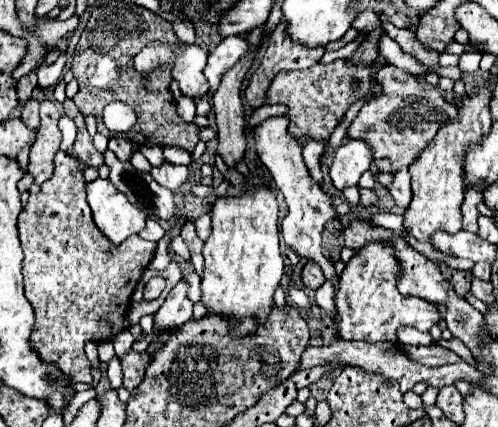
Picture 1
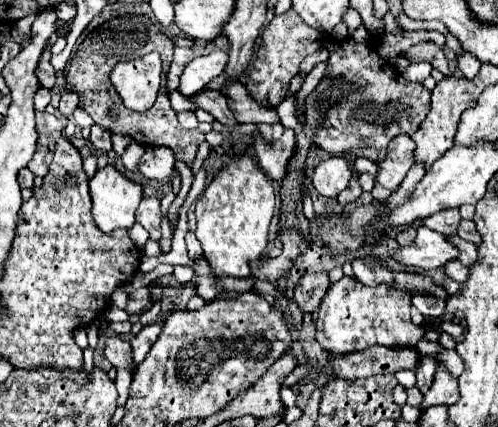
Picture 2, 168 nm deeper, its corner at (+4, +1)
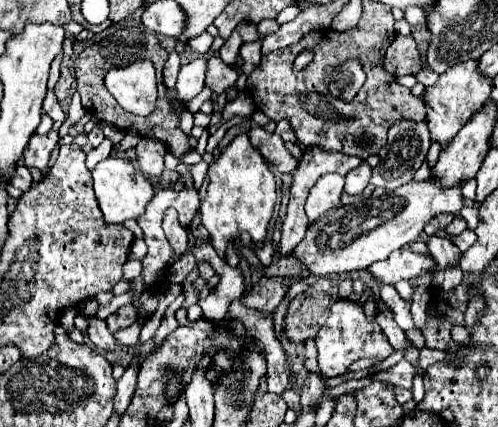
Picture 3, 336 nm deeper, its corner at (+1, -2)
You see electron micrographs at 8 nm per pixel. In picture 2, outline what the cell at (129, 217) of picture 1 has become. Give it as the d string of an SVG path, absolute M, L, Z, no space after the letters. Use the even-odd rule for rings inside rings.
M114 165L96 171L90 179L90 195L94 221L104 233L134 225L134 213L142 201L142 185L124 177Z

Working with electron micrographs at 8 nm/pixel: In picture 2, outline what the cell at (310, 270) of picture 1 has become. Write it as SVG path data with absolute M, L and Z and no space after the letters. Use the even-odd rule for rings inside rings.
M306 273L294 287L294 301L302 313L314 313L330 287L328 273Z

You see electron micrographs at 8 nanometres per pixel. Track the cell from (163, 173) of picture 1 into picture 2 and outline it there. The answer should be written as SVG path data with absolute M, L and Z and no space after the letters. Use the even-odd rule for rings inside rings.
M146 147L146 153L140 159L140 173L148 179L156 179L156 181L166 181L174 175L174 157L172 157L172 149L164 149L164 147Z

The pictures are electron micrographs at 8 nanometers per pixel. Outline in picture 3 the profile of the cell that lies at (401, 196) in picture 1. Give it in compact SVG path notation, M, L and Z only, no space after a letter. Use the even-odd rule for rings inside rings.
M401 120L399 124L395 124L389 130L389 140L387 144L381 148L379 154L379 166L373 168L373 176L371 176L371 184L377 188L385 188L385 190L393 190L399 188L407 182L411 182L413 172L423 164L425 154L429 150L429 132L425 122L411 122L411 120Z

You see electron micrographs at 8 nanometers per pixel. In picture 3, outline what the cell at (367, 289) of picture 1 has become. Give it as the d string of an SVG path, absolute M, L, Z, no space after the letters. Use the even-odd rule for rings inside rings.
M341 298L337 300L337 304L333 304L325 326L315 336L315 344L317 344L317 352L319 352L317 360L323 376L339 376L339 374L345 374L355 360L361 360L361 358L385 360L395 352L383 328L375 320L367 320L365 306L349 298Z

